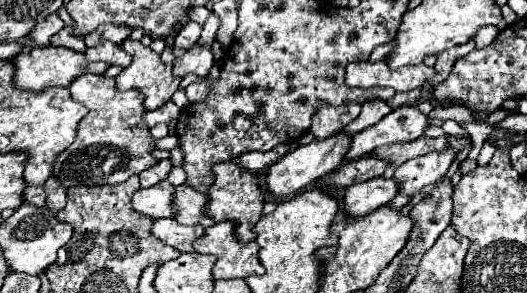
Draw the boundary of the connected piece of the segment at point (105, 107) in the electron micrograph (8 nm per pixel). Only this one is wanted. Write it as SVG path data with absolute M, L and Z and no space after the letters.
M104 75L78 77L68 89L74 101L88 107L88 113L78 125L74 143L60 153L54 163L54 175L66 189L74 185L124 183L130 175L138 175L158 163L158 159L152 157L156 141L150 137L150 127L144 123L144 95L138 89L118 91L114 79Z

